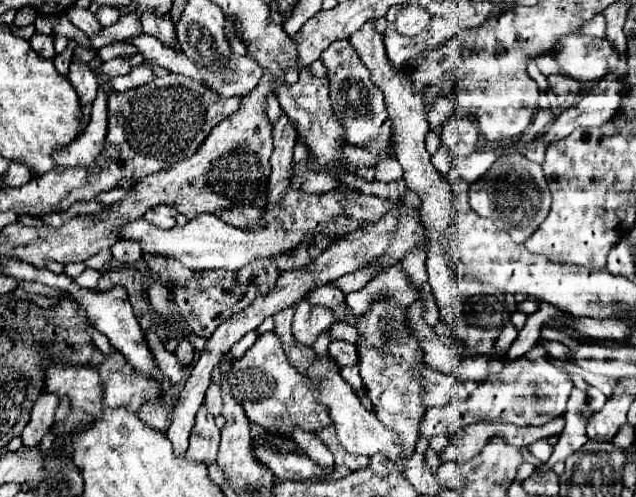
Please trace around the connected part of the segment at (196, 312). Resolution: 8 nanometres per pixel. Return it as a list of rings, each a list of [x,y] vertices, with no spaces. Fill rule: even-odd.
[[[256,259],[238,271],[205,270],[193,278],[193,284],[185,288],[174,288],[173,301],[179,306],[181,316],[187,320],[189,330],[197,336],[211,338],[215,326],[225,322],[239,310],[247,308],[259,295],[266,294],[279,277],[279,270],[272,259]]]

